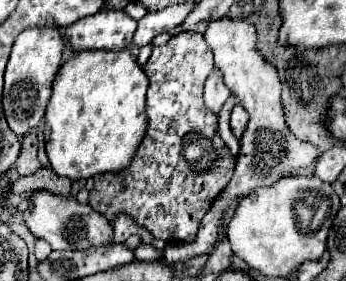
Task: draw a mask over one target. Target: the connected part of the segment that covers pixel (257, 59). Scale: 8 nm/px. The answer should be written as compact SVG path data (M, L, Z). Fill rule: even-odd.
M227 17L215 19L205 31L205 41L213 49L215 67L223 73L225 85L231 89L231 93L237 97L237 101L247 109L249 123L243 131L243 137L239 139L241 149L237 155L233 179L219 193L219 197L215 199L215 203L211 205L207 215L203 217L203 221L199 225L197 239L193 243L169 243L163 249L167 263L187 261L191 257L211 253L215 247L215 241L219 237L219 233L217 233L219 221L225 217L227 209L233 203L241 201L243 197L249 197L259 187L275 185L285 175L299 173L301 169L315 163L315 159L319 157L317 147L313 143L301 141L295 135L291 135L291 131L289 131L289 125L285 121L283 101L281 101L281 81L279 81L275 67L271 67L267 61L263 61L263 57L255 51L255 43L257 43L255 27L251 27L251 23L247 23L247 21L231 21Z

